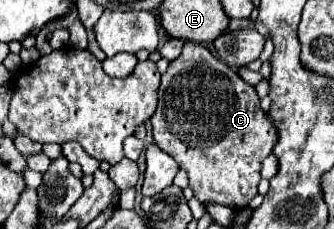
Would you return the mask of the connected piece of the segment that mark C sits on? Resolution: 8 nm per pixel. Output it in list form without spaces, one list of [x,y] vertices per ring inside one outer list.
[[[184,43],[184,49],[182,49],[182,55],[178,59],[174,59],[168,67],[168,71],[162,75],[162,81],[160,81],[160,89],[158,89],[158,107],[156,107],[156,113],[154,117],[150,119],[152,121],[152,135],[154,135],[154,141],[156,145],[166,151],[168,155],[172,155],[182,169],[188,171],[188,177],[190,177],[190,189],[194,191],[194,197],[200,199],[200,201],[214,201],[214,203],[222,203],[222,205],[228,205],[228,207],[248,207],[250,199],[258,193],[258,181],[260,181],[260,165],[262,161],[272,153],[274,149],[274,143],[278,141],[278,133],[276,133],[276,127],[272,123],[272,119],[260,109],[260,97],[256,93],[256,89],[252,85],[248,85],[246,81],[240,79],[238,73],[234,73],[226,63],[222,63],[220,59],[216,59],[208,47],[200,45],[200,43]]]

